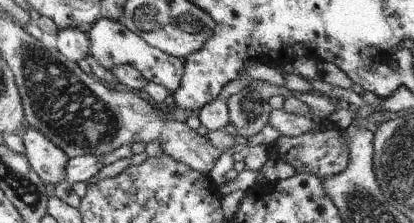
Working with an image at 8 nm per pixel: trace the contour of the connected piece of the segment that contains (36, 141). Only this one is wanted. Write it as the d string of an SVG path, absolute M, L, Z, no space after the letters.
M26 127L20 136L25 158L33 172L44 182L56 185L65 181L65 163L68 156L37 130Z

